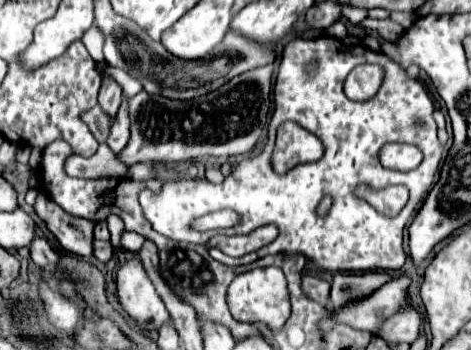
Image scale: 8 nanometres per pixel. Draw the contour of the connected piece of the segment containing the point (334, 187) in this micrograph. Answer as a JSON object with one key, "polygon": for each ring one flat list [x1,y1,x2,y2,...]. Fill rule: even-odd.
{"polygon":[[330,36,314,40,294,38,284,46,282,52,282,62,274,86,274,104,276,106,272,122,268,126,268,142,262,154,238,162,234,172,226,176,222,184,212,184,202,178,164,184,160,196,152,194,150,190,142,190,138,200,150,226,166,238,190,244,204,244,212,238,212,232,196,232,190,228,190,222,200,214,208,214,212,210,228,206,242,216,242,224,234,228,224,228,224,234,250,234,258,226,270,222,278,226,280,234,272,244,266,246,268,254,306,254,310,260,330,272,400,270,407,259,402,247,403,230,408,220,412,220,420,210,430,188,436,184,443,159,443,146,440,146,436,138,434,104,424,85,410,78,394,60,390,60,390,56,374,52,362,44,348,46],[310,60,318,62,318,68,312,74,306,72,306,64],[358,64,378,64,386,72,382,88,376,92,374,98,364,102,348,100,342,92,344,78],[286,120,298,122,302,128,316,134,322,140,326,152,318,162,298,164,292,170,278,174,272,170,270,158,276,128],[416,120,422,120,420,128,416,126],[388,140,418,146,424,154,422,164,410,172,392,170,389,176,389,171,378,162,378,150],[362,183,373,188,402,184,409,191,408,204,398,216,386,218,376,208,368,206,368,202,362,202,354,196,354,186],[326,194,334,198,334,204,326,216,320,216,316,214,316,208]]}

